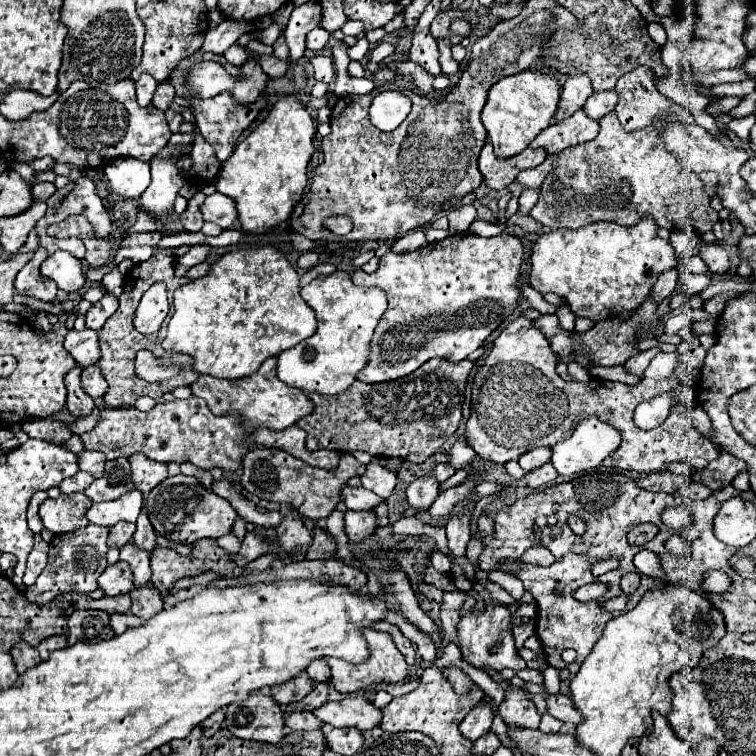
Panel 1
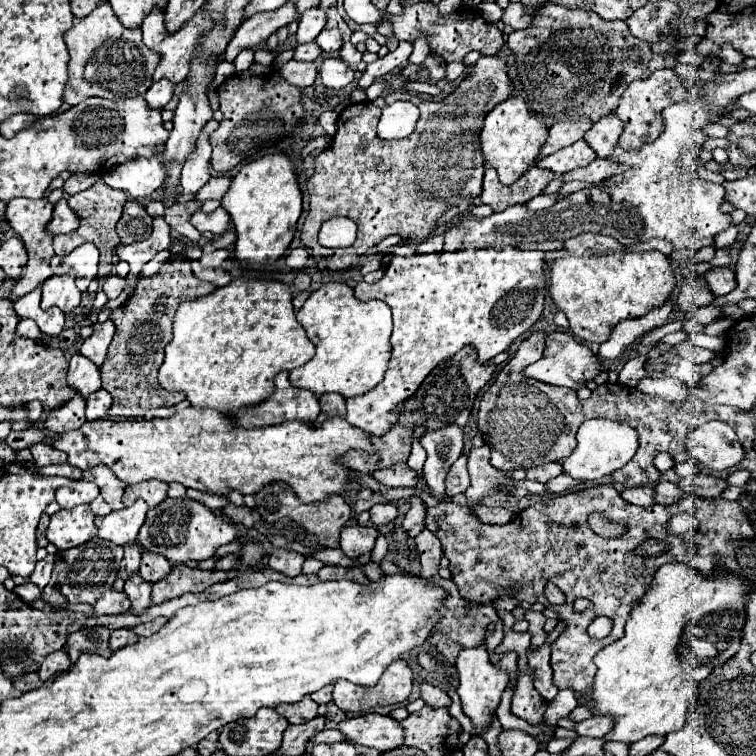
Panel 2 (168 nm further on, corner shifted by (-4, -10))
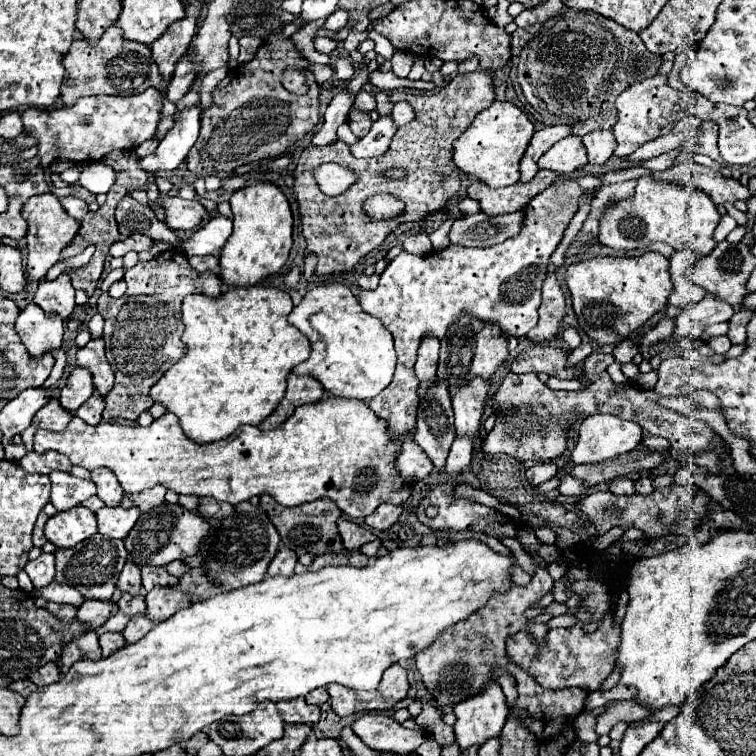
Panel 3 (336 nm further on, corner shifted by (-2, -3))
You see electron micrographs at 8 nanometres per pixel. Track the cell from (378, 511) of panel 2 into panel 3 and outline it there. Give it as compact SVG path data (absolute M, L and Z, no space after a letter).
M383 503L379 505L371 515L365 517L365 523L377 531L383 531L383 529L389 529L401 515L403 507L401 505L391 505L391 503Z

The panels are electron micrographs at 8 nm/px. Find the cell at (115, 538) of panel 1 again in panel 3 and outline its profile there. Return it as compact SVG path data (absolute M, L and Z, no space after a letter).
M127 561L121 575L119 575L119 581L117 581L117 587L121 591L127 591L127 593L139 593L141 589L141 575L139 575L139 567L133 563L133 561Z

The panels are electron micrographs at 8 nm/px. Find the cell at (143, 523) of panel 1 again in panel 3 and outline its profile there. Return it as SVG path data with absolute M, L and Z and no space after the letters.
M143 565L141 567L141 577L143 577L143 587L145 591L151 591L157 585L177 585L177 577L169 575L165 567L155 567L155 565Z

